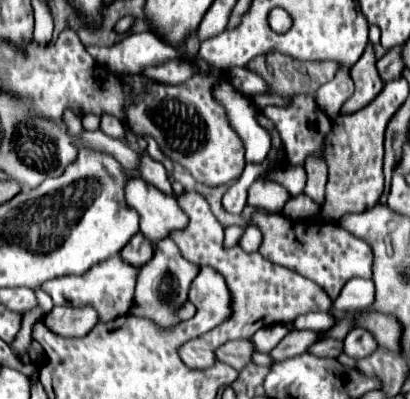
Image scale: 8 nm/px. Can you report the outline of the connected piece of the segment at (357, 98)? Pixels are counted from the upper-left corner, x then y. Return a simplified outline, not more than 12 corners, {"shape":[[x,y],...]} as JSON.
{"shape":[[366,49],[352,65],[354,95],[342,113],[366,107],[384,87],[374,53]]}

